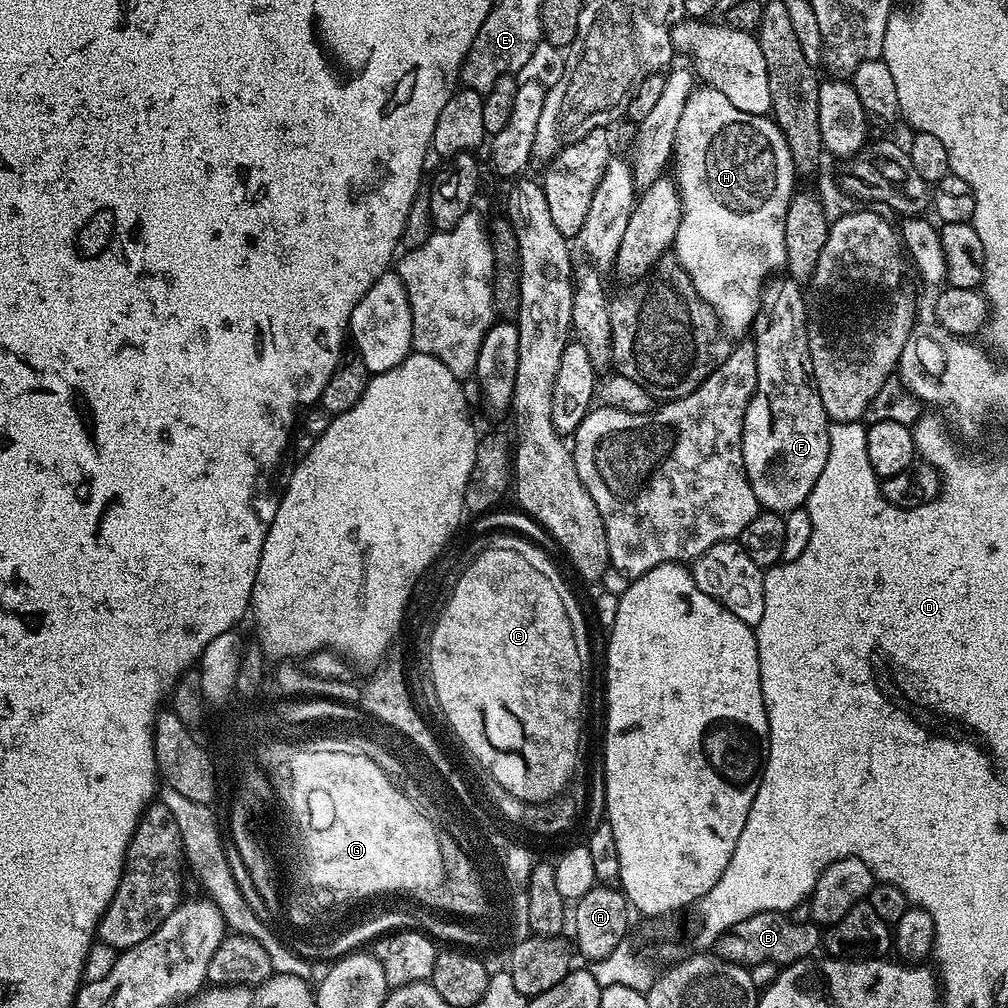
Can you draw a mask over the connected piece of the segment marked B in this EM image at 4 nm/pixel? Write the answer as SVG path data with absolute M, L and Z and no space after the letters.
M759 912L754 914L716 939L714 945L715 955L720 956L723 960L729 960L731 964L745 966L753 966L752 964L787 966L795 960L811 957L815 953L812 951L821 947L821 929L815 923L799 924L798 921L791 920L792 918L791 915L782 912Z

